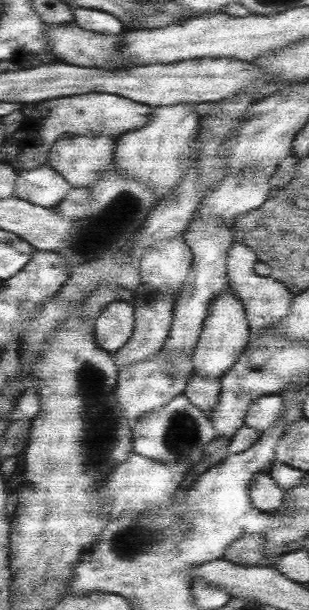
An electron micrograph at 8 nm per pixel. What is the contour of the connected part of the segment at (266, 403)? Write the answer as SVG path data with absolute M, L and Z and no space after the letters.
M258 396L250 402L244 418L244 426L254 430L268 430L284 412L284 400L278 396Z

